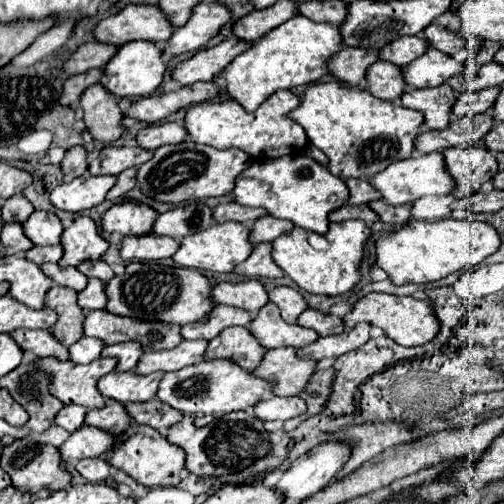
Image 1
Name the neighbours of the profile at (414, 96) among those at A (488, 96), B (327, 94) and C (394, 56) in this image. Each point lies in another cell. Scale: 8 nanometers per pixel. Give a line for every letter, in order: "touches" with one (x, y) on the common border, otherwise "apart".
A: touches (453, 104)
B: touches (413, 109)
C: apart

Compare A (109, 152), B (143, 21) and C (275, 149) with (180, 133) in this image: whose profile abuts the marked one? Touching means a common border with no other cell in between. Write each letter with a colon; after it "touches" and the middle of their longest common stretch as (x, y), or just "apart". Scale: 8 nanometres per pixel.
A: touches (143, 147)
B: apart
C: touches (186, 131)

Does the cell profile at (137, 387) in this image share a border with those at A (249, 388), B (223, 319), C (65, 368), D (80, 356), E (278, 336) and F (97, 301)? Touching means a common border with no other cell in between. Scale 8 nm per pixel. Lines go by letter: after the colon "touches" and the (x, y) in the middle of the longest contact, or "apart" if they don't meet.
A: touches (159, 383)
B: apart
C: touches (98, 382)
D: apart
E: apart
F: apart

